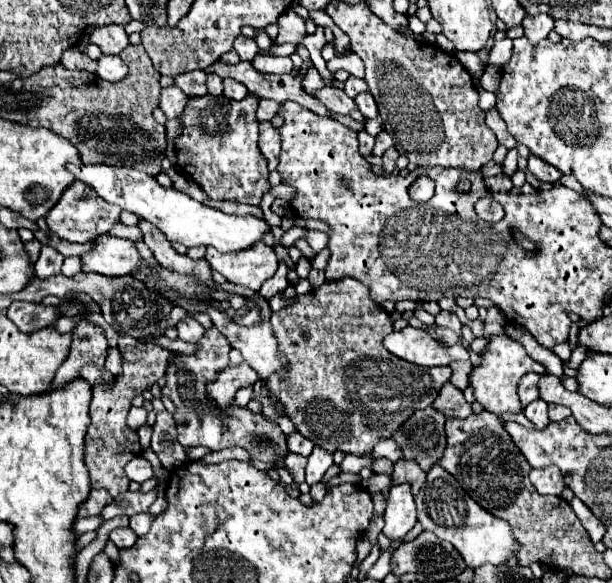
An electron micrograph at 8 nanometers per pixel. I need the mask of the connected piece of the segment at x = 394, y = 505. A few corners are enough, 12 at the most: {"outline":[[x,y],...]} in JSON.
{"outline":[[409,483],[389,489],[383,533],[405,537],[417,523]]}

